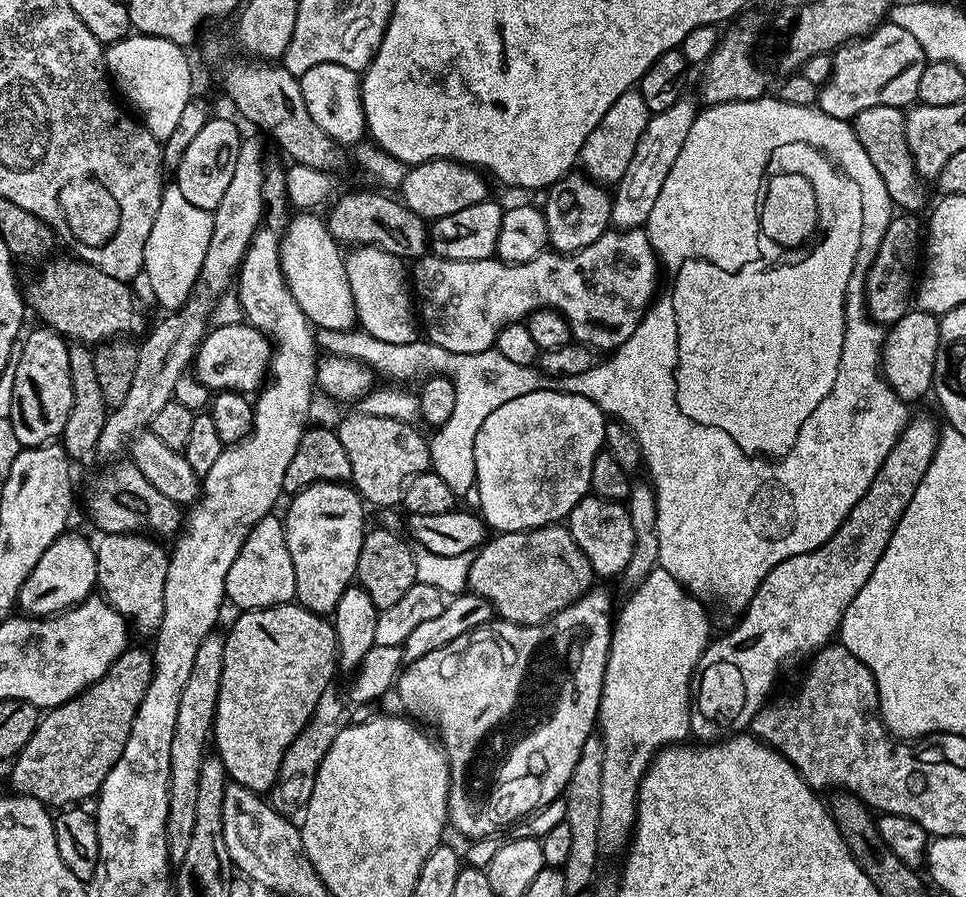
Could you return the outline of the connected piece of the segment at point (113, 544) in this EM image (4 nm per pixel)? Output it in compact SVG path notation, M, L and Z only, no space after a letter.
M123 532L122 534L104 534L95 541L96 549L96 588L99 595L118 614L122 614L129 621L133 629L136 628L148 638L155 637L160 619L162 618L162 602L166 590L166 570L168 569L169 553L164 552L163 543L157 542L151 535Z

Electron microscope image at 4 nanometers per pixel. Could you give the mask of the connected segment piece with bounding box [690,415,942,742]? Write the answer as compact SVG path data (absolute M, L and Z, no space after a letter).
M913 415L901 430L890 454L886 454L886 462L882 462L878 474L874 474L874 482L870 482L866 494L858 498L854 510L850 510L850 514L840 523L836 533L822 546L779 562L778 566L774 566L762 578L752 601L739 617L740 625L733 632L726 633L721 640L713 639L697 662L691 685L694 691L691 693L690 729L691 735L697 741L715 742L729 734L743 733L771 697L768 695L780 676L780 667L798 659L799 656L811 657L839 633L847 607L854 602L862 586L866 585L886 546L892 544L894 530L910 498L914 498L914 490L918 490L926 470L930 470L930 462L934 462L941 444L942 428L941 425L936 425L935 418Z

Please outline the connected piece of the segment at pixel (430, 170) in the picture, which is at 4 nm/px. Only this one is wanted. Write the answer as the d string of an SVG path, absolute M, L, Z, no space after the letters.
M427 160L411 165L405 171L398 186L398 196L407 208L414 210L414 214L431 222L446 218L446 214L458 214L458 210L466 210L466 206L478 206L478 202L489 199L487 183L489 181L471 164L460 164L456 160Z

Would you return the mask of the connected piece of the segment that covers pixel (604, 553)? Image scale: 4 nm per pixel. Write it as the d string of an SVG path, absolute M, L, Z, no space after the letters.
M591 494L584 496L567 516L566 527L574 542L578 542L578 550L586 554L597 577L619 577L623 573L626 562L630 562L630 553L634 550L634 526L630 526L630 514L621 501L603 500L601 496Z

